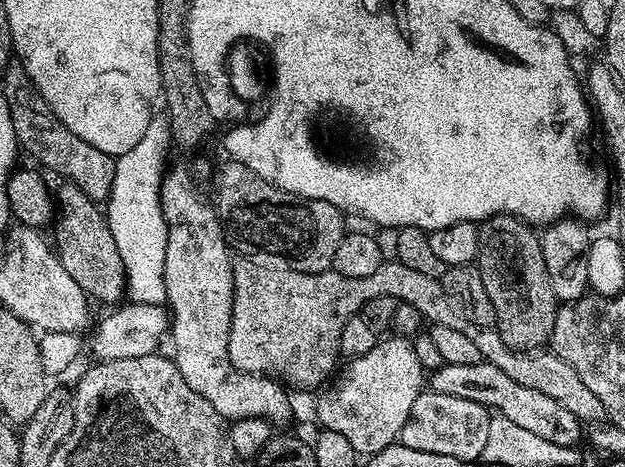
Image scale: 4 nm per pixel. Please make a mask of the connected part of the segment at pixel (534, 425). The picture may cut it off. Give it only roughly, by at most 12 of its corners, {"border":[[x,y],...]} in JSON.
{"border":[[486,361],[443,364],[431,391],[480,402],[516,426],[575,447],[582,422]]}

